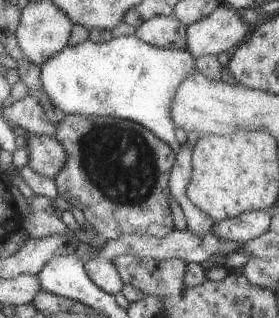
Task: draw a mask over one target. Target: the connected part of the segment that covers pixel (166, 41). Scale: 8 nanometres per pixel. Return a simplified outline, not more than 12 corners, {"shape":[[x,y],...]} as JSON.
{"shape":[[176,16],[140,24],[136,37],[150,45],[186,50],[186,26]]}

